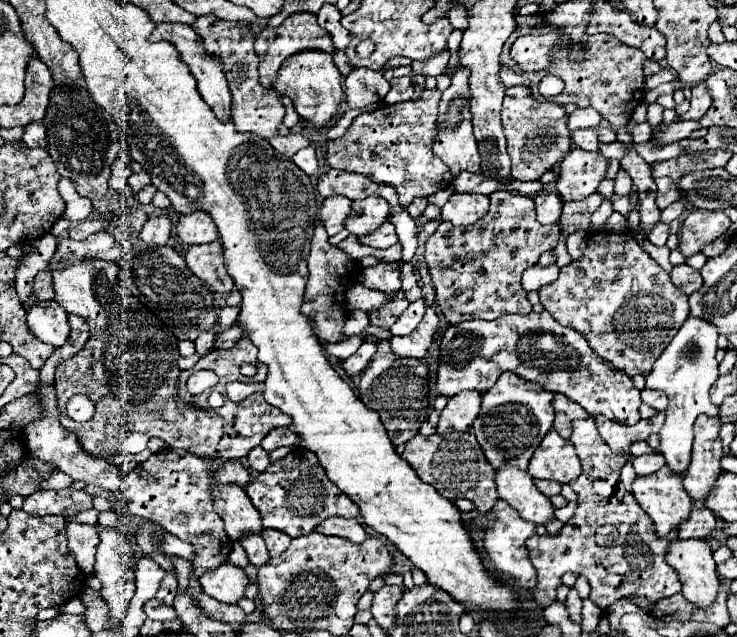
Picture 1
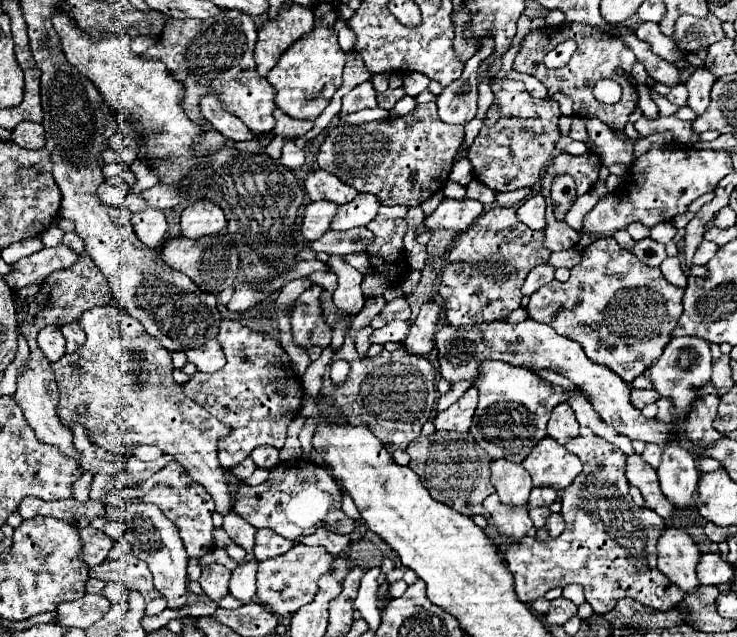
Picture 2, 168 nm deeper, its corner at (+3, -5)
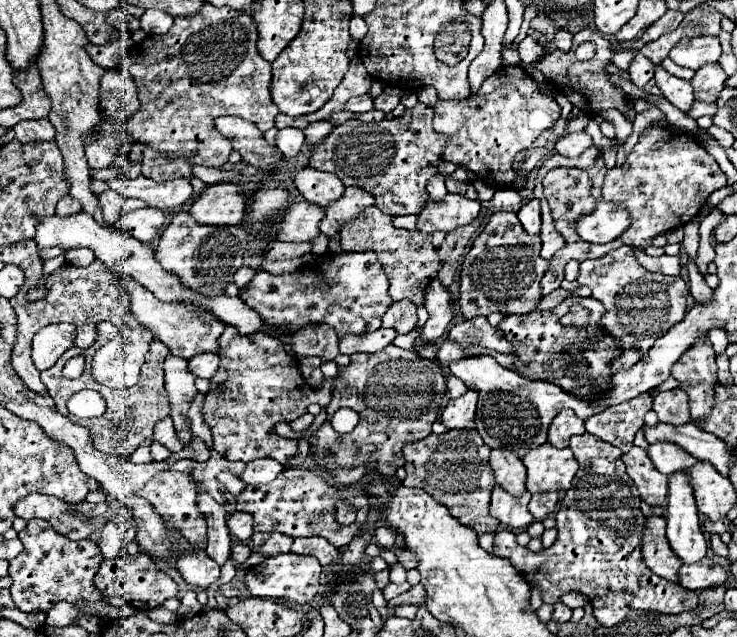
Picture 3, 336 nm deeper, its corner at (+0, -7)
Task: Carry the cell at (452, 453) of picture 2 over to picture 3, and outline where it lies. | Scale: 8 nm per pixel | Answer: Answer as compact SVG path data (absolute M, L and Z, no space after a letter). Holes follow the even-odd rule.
M476 429L470 431L448 431L444 435L428 435L422 441L416 441L402 451L406 459L406 479L402 485L418 487L430 493L440 505L444 505L454 519L462 525L468 525L476 531L476 535L496 533L500 521L488 513L490 491L496 481L488 463L490 447L480 439Z

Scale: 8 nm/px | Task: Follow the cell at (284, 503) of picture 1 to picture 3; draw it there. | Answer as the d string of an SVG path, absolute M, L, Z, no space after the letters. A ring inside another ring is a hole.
M300 467L284 469L266 493L260 489L246 487L246 491L238 497L236 509L246 511L254 517L254 531L280 531L290 537L318 535L330 541L334 547L344 549L360 531L360 523L364 523L366 519L366 507L360 509L358 519L352 525L338 525L334 519L334 507L338 499L350 501L350 491L338 491L332 485L328 485L324 477L318 477L314 471Z

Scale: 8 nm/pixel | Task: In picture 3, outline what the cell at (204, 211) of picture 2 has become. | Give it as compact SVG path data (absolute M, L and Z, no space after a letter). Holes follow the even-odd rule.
M216 183L194 199L190 213L202 225L238 225L246 211L244 189L236 183Z

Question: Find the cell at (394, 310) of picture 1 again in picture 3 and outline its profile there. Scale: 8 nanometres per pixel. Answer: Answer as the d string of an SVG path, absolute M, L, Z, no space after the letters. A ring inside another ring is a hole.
M410 301L392 303L392 307L382 317L382 327L390 327L398 333L408 333L416 325L416 305Z

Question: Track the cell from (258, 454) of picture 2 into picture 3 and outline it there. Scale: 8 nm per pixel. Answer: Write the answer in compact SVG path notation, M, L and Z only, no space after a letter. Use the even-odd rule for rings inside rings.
M264 457L264 459L256 459L252 463L246 465L244 473L240 475L240 479L246 483L246 485L256 485L256 483L270 483L272 479L276 479L276 475L282 471L284 467L270 459L270 457Z

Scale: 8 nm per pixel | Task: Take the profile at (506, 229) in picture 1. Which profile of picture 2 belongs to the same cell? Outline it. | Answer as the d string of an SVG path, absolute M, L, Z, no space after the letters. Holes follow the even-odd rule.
M495 207L483 213L465 233L459 233L449 247L439 285L447 321L453 327L463 327L509 317L521 305L521 285L527 273L551 255L543 239L543 231L533 231L517 221L513 207Z

